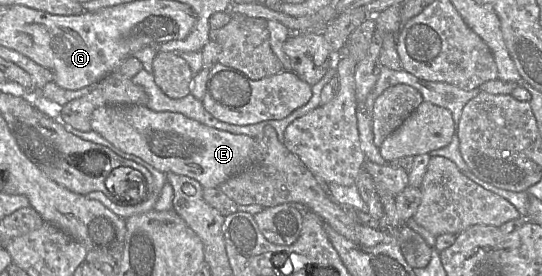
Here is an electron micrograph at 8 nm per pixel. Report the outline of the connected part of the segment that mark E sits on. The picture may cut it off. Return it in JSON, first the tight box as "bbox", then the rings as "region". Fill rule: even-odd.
{"bbox":[91,105,260,189],"region":[[[109,105],[95,109],[91,116],[91,130],[100,134],[115,147],[133,154],[162,173],[172,172],[198,181],[204,189],[219,188],[228,178],[260,159],[254,138],[218,130],[187,118],[180,113],[155,112],[143,105]]]}

